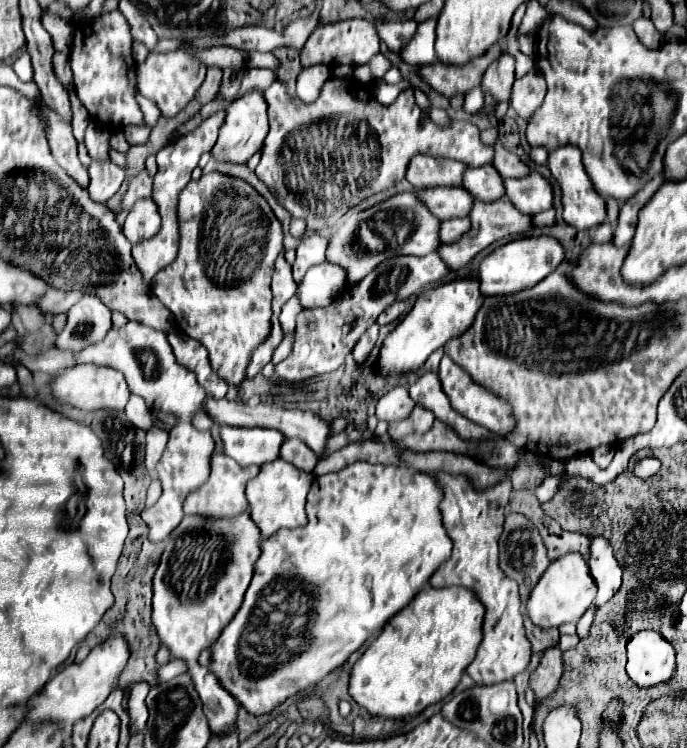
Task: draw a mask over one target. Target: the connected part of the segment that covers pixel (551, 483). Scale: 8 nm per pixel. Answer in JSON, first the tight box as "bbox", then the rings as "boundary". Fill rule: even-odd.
{"bbox":[536,475,566,503],"boundary":[[[552,475],[552,477],[544,479],[544,483],[536,489],[538,501],[540,501],[540,503],[550,501],[550,499],[560,491],[560,485],[564,483],[564,479],[566,479],[566,475]]]}

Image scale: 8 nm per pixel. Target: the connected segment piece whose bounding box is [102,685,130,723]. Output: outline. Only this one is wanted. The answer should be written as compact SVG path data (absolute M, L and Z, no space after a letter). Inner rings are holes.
M116 685L116 687L112 689L112 693L108 695L108 699L102 703L102 707L112 709L112 711L120 717L120 721L122 721L122 723L130 723L130 717L128 717L128 713L122 709L120 701L122 701L122 691L120 691L120 687Z

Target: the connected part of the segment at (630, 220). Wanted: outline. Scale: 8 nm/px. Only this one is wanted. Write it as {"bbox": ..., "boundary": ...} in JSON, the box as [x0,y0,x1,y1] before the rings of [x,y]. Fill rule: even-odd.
{"bbox":[612,175,664,247],"boundary":[[[656,175],[654,179],[650,179],[644,189],[640,189],[630,201],[626,201],[622,207],[620,207],[620,215],[618,215],[618,223],[616,223],[616,229],[614,229],[614,237],[612,237],[612,243],[618,245],[618,247],[626,247],[630,245],[632,241],[632,235],[634,235],[634,227],[636,227],[636,221],[638,221],[638,211],[644,207],[644,203],[648,203],[648,199],[654,195],[654,191],[664,183],[662,175]]]}

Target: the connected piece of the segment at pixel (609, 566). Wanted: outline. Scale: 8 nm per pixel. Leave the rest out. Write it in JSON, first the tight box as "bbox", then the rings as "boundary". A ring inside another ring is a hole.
{"bbox":[588,537,622,607],"boundary":[[[602,537],[592,539],[588,565],[590,565],[592,577],[598,585],[598,595],[596,595],[594,605],[600,607],[616,595],[616,591],[620,589],[620,583],[622,583],[622,569],[618,567],[612,547],[606,539],[602,539]]]}

